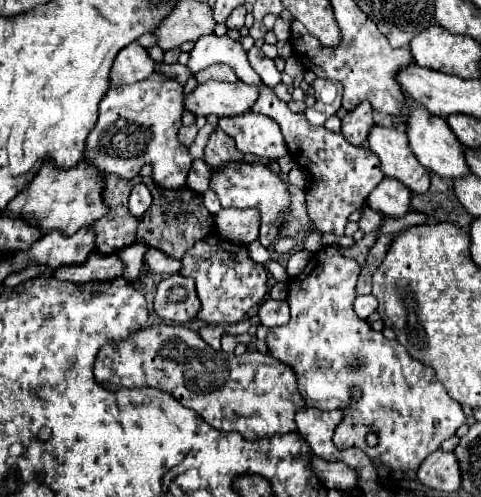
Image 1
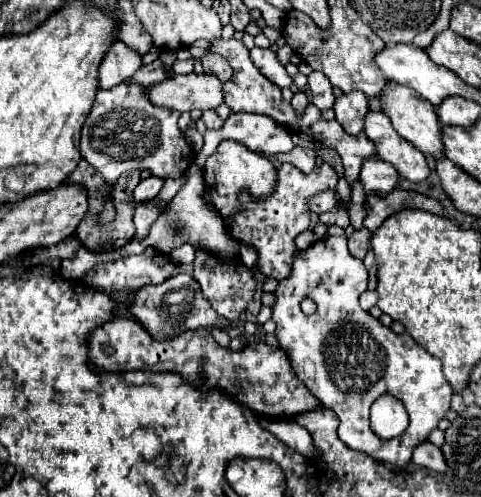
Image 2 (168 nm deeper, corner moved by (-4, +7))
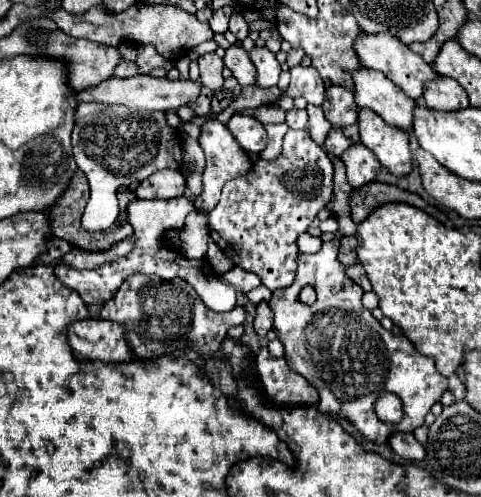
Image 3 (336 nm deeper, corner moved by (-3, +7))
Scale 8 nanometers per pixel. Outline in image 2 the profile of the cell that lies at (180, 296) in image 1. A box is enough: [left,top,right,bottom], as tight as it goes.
[129,273,229,341]

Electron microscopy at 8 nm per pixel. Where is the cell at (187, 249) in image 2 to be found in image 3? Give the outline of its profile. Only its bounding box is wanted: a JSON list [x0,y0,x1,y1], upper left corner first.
[180,210,208,259]

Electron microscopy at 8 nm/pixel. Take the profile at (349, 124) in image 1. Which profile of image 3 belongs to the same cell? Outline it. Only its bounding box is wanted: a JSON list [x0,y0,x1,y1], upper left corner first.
[322,85,358,127]

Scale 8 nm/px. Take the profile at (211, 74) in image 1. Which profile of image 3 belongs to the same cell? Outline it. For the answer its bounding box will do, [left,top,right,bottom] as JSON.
[198,53,224,91]

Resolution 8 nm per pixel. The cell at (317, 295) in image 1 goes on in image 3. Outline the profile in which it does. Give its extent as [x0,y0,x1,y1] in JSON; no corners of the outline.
[268,239,448,443]

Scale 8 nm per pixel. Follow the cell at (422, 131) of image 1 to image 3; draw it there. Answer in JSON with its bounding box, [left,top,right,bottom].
[352,67,414,131]

